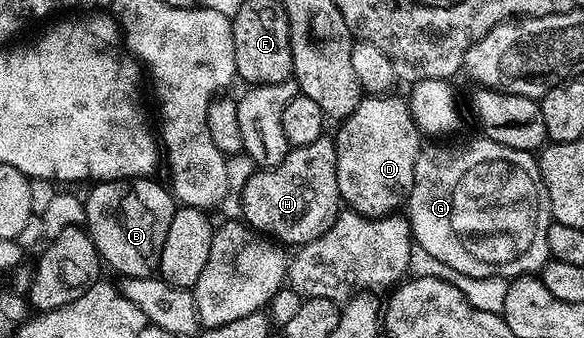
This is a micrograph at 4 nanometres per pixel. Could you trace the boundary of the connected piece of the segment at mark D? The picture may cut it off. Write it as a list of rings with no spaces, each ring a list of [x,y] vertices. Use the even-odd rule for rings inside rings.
[[[395,93],[373,95],[359,100],[357,109],[338,124],[339,132],[333,135],[337,149],[337,185],[340,200],[350,210],[369,219],[382,219],[406,204],[413,189],[413,169],[421,150],[421,132],[411,116],[406,98],[398,99]]]

